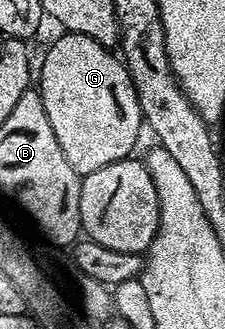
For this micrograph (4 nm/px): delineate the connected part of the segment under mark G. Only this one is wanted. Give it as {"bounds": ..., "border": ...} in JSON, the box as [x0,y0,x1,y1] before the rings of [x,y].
{"bounds":[37,31,145,174],"border":[[[64,31],[59,35],[63,36],[43,56],[37,87],[61,150],[80,174],[128,159],[145,121],[127,65],[112,49],[85,34]]]}

